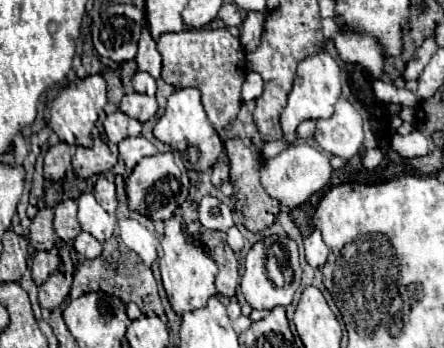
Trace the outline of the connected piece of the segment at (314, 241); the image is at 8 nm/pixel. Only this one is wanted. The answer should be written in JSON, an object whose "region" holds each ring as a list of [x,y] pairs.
{"region":[[[315,230],[311,236],[307,236],[303,240],[303,246],[305,246],[305,256],[307,256],[307,264],[313,266],[313,268],[321,268],[327,260],[327,254],[329,254],[329,248],[325,246],[323,238],[321,238],[321,232]]]}

